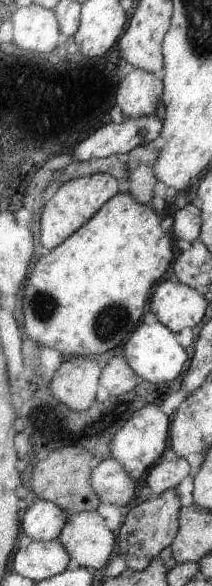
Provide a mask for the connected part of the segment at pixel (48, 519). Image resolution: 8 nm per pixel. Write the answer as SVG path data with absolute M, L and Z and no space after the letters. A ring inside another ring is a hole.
M33 499L23 517L23 530L33 540L56 540L69 515L50 500Z

